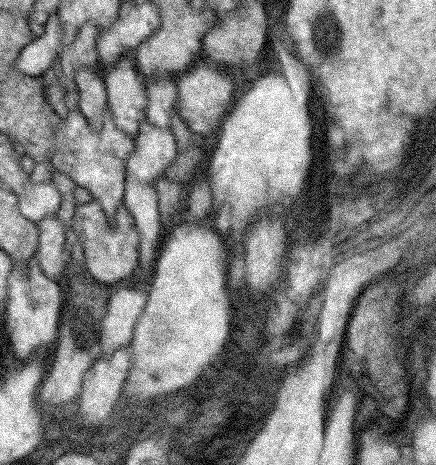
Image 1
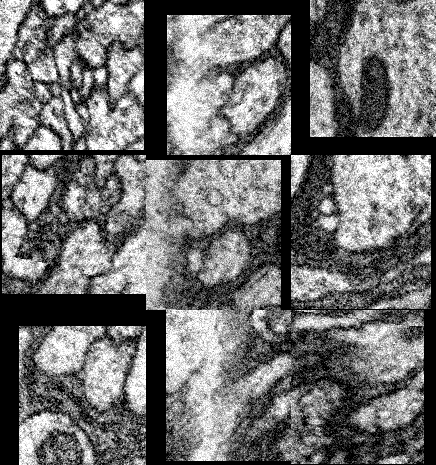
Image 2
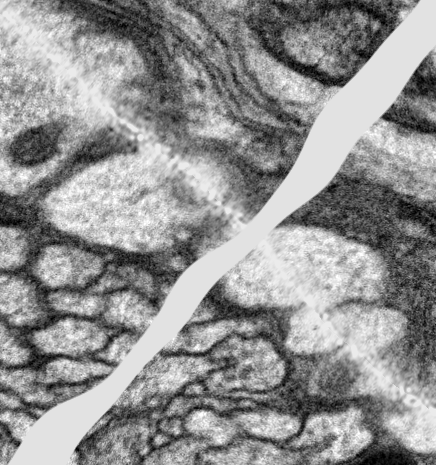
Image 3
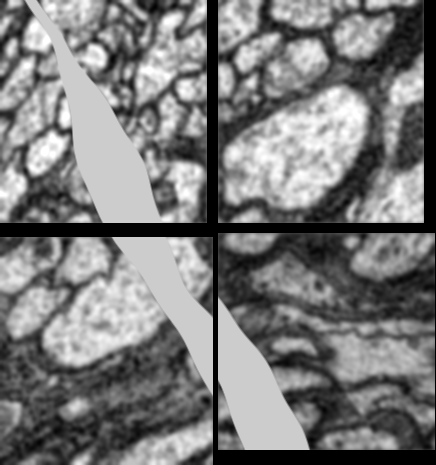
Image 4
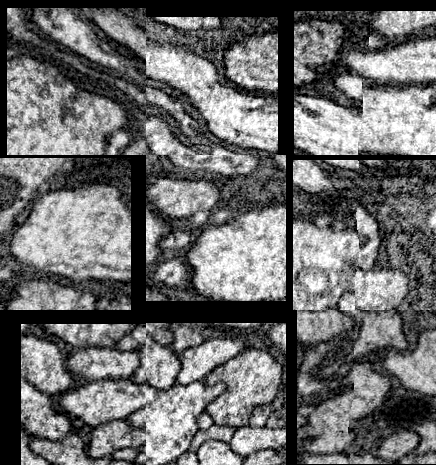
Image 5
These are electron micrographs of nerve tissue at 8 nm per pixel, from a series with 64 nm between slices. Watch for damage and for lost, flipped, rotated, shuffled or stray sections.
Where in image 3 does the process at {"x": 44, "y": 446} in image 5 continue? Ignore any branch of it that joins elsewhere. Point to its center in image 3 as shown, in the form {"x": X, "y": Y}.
{"x": 23, "y": 381}

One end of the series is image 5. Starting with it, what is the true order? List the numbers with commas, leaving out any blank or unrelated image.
5, 1, 3, 4, 2

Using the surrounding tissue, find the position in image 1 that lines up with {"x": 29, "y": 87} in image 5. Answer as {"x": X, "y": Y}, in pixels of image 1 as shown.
{"x": 415, "y": 67}

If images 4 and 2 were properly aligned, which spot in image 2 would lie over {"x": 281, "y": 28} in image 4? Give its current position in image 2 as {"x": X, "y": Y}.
{"x": 229, "y": 61}

